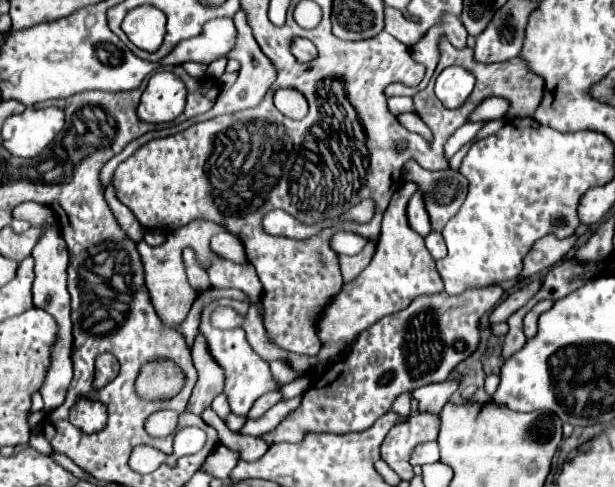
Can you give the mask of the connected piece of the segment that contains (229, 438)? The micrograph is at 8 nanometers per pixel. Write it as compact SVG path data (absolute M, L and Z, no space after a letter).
M208 408L202 414L202 420L216 428L216 432L220 436L220 444L224 444L230 450L236 450L240 454L240 458L246 460L246 462L254 462L254 460L262 458L266 454L266 450L270 448L262 438L242 436L242 434L236 434L236 432L228 430L228 426L218 418L218 414L212 408Z

